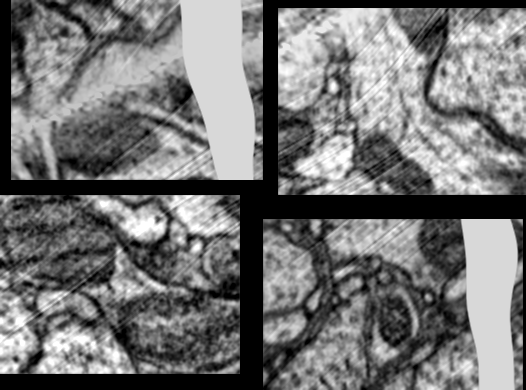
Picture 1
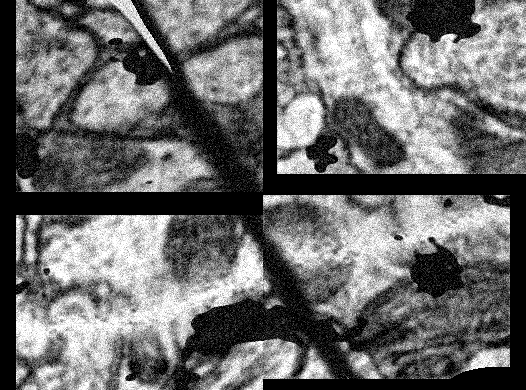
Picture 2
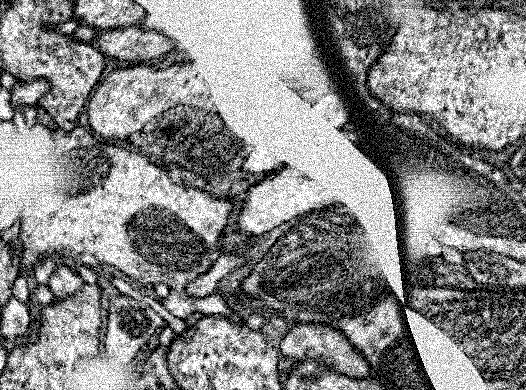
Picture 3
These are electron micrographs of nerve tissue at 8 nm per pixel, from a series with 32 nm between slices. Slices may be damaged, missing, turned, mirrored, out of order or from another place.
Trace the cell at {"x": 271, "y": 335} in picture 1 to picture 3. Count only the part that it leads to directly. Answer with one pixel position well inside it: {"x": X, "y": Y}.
{"x": 16, "y": 319}

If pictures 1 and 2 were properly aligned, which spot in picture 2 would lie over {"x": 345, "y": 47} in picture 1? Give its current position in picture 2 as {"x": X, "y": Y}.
{"x": 289, "y": 16}

